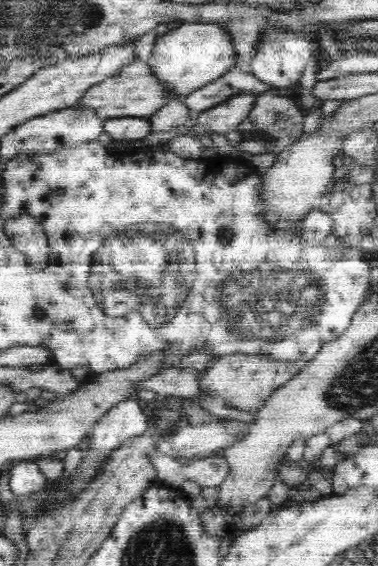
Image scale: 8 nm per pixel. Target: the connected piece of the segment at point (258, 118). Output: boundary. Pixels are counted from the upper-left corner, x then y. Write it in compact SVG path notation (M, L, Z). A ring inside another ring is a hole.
M258 93L256 104L247 119L256 125L254 133L264 132L286 144L303 132L305 114L287 94Z

